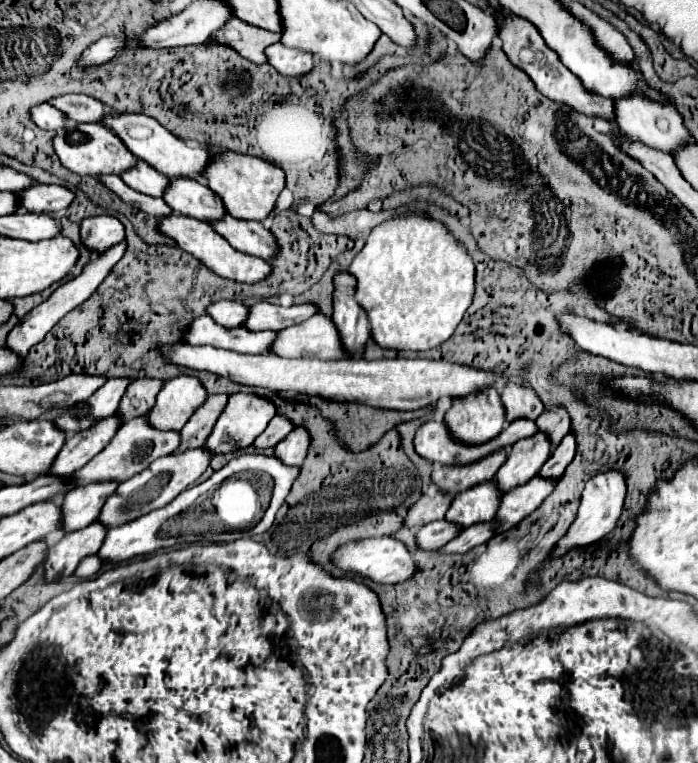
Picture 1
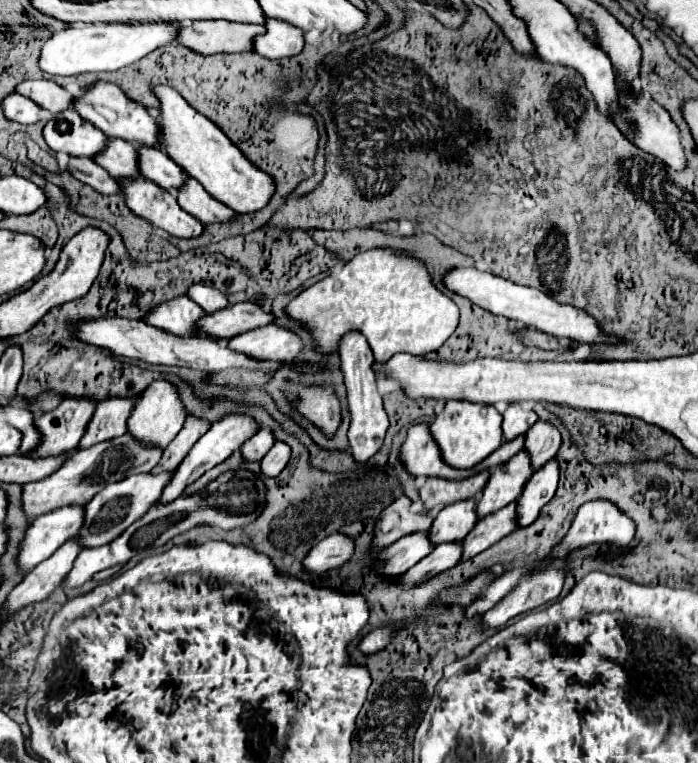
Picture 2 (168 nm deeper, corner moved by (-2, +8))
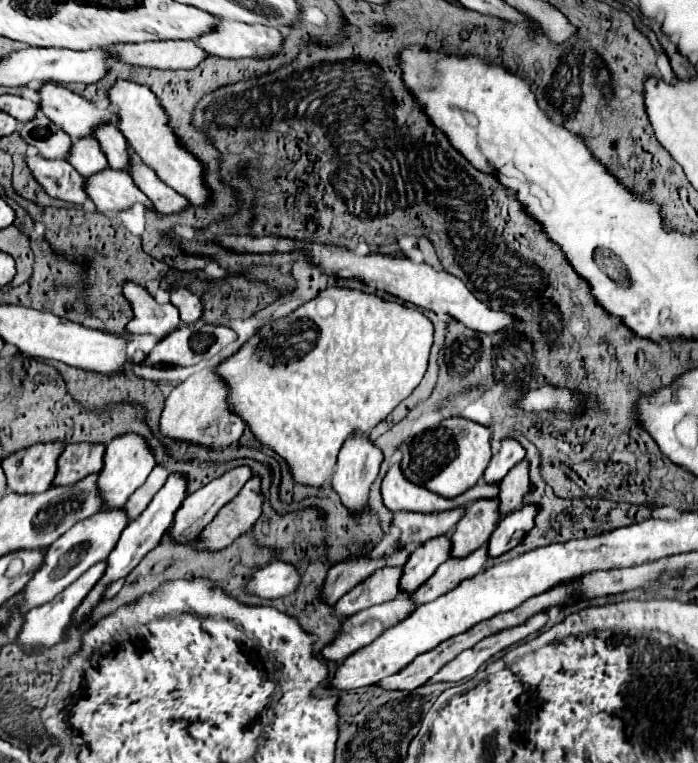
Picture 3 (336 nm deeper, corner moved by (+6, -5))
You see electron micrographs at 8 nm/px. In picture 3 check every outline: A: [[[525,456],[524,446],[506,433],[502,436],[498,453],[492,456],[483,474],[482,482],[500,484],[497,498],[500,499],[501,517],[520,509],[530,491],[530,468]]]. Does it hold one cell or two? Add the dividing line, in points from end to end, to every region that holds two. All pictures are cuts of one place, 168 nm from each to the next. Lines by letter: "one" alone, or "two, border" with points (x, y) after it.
A: two, border (524, 457), (505, 474), (500, 482)

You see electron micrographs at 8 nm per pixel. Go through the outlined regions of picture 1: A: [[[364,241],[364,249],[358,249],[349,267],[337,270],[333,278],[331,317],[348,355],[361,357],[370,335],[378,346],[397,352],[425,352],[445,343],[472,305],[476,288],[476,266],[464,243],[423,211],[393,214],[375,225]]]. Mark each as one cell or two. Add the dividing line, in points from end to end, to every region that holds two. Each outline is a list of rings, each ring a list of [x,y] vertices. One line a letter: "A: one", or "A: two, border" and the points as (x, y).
A: two, border (347, 268), (356, 280), (354, 297), (366, 313), (368, 329), (371, 334)

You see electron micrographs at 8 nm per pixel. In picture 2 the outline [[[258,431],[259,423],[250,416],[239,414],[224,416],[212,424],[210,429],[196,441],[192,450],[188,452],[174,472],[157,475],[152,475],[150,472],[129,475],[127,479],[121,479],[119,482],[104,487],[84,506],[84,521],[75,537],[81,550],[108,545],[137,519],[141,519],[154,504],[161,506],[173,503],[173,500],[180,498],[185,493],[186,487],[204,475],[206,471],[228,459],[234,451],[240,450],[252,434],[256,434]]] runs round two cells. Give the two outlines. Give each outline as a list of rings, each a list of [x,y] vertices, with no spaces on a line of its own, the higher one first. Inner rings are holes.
[[[239,414],[224,416],[212,424],[210,429],[196,441],[196,444],[192,446],[192,450],[188,452],[188,455],[184,457],[180,465],[174,470],[172,479],[164,486],[162,496],[158,499],[158,506],[173,503],[173,500],[180,498],[185,493],[186,487],[194,483],[196,479],[204,475],[212,467],[228,459],[234,451],[240,450],[252,434],[256,434],[258,431],[259,423],[255,419]]]
[[[173,472],[159,473],[152,475],[149,473],[129,475],[127,479],[112,483],[99,493],[94,495],[92,500],[84,506],[84,521],[82,527],[75,537],[81,550],[93,549],[108,545],[126,531],[137,519],[141,519],[144,514],[157,504],[162,496],[164,486],[172,479]]]

